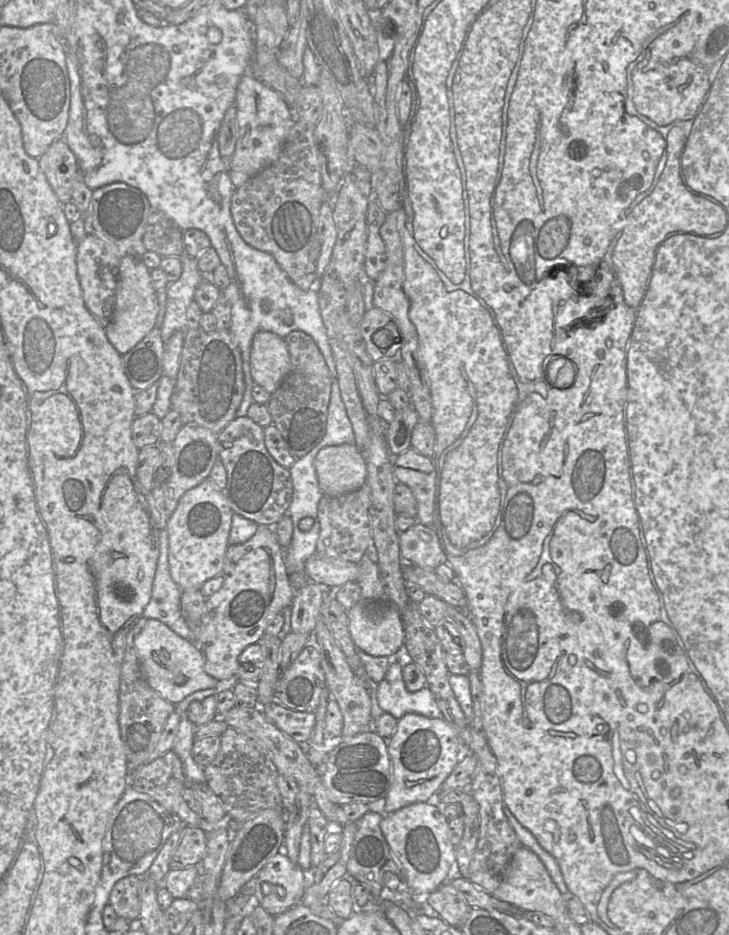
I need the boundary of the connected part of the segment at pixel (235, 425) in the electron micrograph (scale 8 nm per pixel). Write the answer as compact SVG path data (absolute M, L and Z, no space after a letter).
M236 417L219 434L219 459L223 463L227 482L222 490L233 511L259 526L271 527L286 514L292 501L293 484L288 468L278 464L264 442L264 427L253 420Z

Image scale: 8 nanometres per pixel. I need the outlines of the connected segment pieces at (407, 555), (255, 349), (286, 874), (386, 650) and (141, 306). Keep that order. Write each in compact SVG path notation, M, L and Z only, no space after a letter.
M416 524L399 535L400 554L408 564L434 570L447 561L435 532L424 524Z
M259 331L252 339L249 363L253 382L272 394L290 371L287 344L274 333Z
M278 853L241 893L254 894L255 906L261 906L273 916L280 915L300 903L305 889L304 871L289 857Z
M365 603L353 606L348 611L348 628L357 650L371 656L388 657L404 645L405 632L400 611L389 603L374 607Z
M121 258L114 312L111 321L105 326L109 342L121 355L128 353L155 327L158 312L159 303L151 280L151 270L140 258Z

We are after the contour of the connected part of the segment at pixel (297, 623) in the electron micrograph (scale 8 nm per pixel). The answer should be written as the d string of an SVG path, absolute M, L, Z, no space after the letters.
M308 582L295 593L291 605L290 631L293 633L312 634L319 621L320 607L330 587Z

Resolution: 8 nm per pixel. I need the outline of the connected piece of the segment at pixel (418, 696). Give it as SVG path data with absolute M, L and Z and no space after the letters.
M398 663L391 664L384 678L378 682L375 691L375 699L378 706L384 712L393 715L396 719L401 718L407 713L419 714L428 718L442 718L443 714L431 689L426 686L416 692L407 690L403 680L402 669L403 666Z

